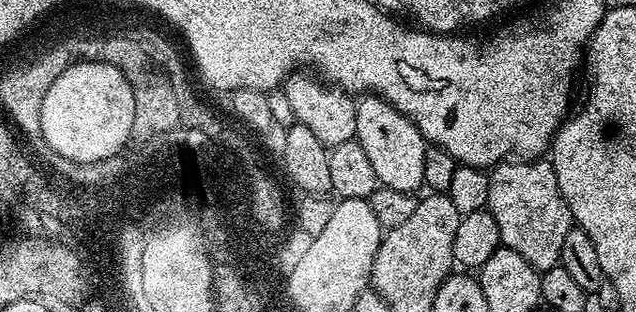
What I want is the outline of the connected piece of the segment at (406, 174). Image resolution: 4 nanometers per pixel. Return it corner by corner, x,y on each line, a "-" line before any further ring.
363,95
357,105
356,139
360,146
364,146
364,154
372,165
372,171
376,173
379,185
392,190
417,193
423,187
424,154
428,141
403,112
396,110
396,106
392,106
381,96

